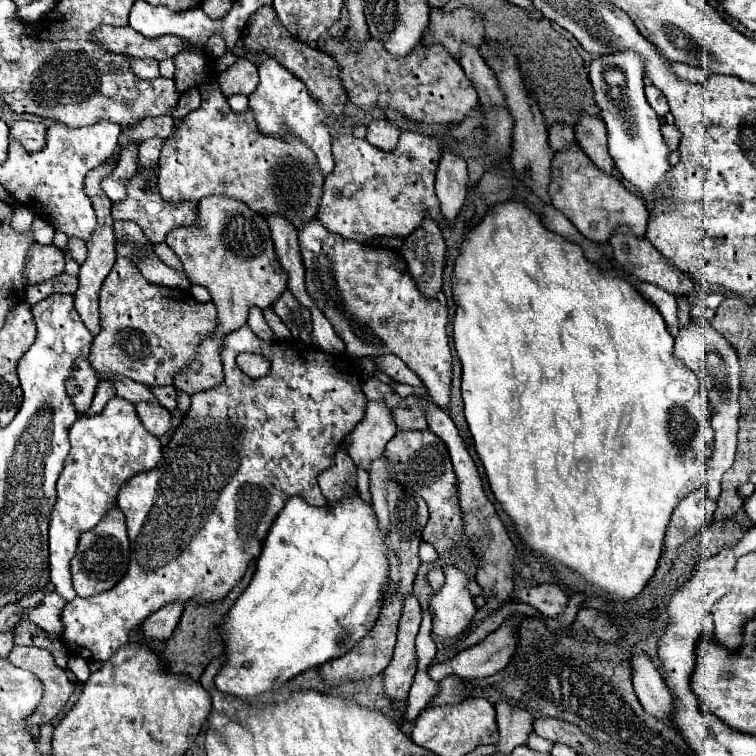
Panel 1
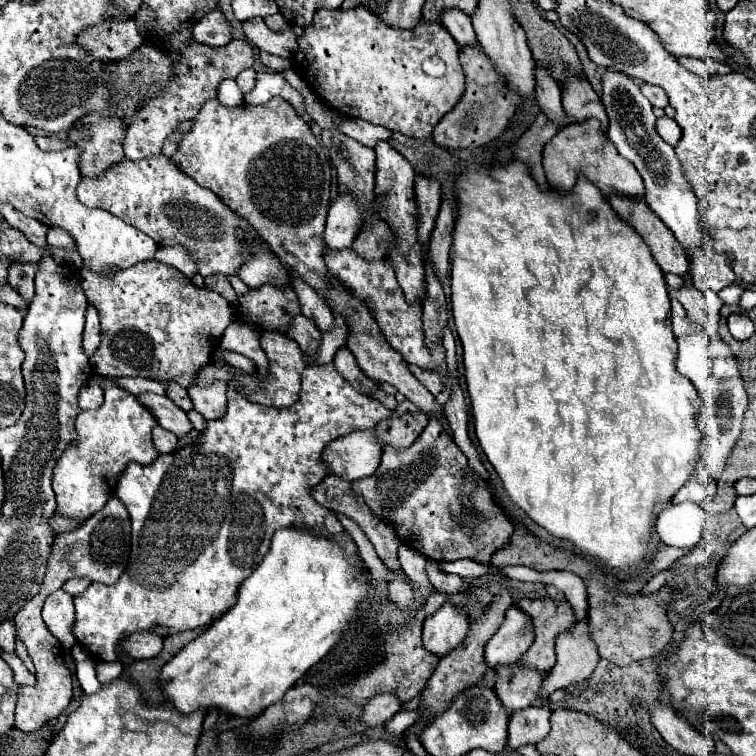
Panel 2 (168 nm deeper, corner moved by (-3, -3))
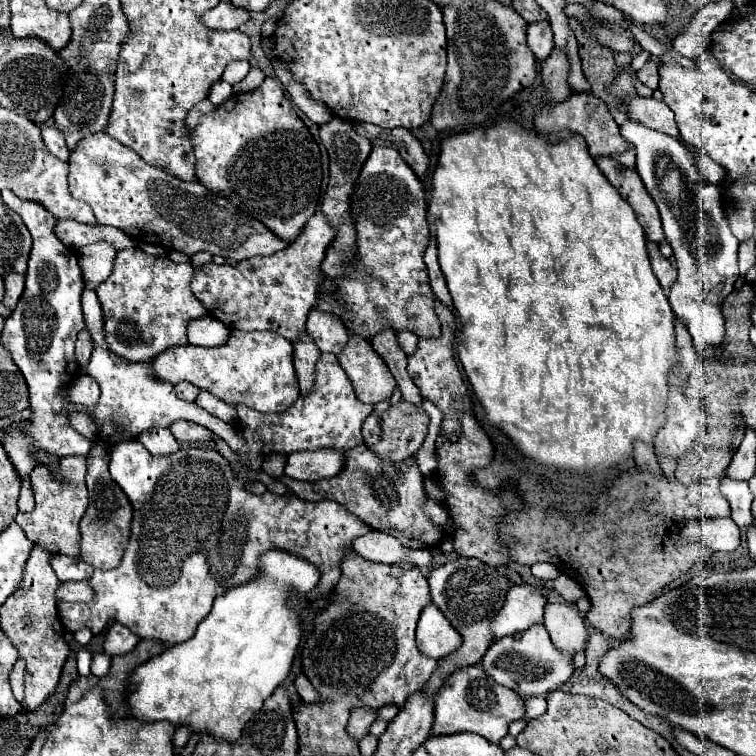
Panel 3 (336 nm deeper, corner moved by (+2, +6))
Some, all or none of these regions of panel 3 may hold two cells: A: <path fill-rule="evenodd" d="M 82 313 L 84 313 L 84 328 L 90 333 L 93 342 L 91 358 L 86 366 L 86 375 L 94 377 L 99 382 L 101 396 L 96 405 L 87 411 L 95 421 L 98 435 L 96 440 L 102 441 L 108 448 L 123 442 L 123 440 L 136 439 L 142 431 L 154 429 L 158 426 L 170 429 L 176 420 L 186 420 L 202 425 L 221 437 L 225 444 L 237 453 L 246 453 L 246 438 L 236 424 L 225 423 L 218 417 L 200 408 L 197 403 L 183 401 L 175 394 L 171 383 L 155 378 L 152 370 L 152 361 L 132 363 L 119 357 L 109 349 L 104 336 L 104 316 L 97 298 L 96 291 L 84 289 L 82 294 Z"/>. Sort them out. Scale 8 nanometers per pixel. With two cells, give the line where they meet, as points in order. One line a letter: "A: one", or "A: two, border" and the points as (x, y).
A: one

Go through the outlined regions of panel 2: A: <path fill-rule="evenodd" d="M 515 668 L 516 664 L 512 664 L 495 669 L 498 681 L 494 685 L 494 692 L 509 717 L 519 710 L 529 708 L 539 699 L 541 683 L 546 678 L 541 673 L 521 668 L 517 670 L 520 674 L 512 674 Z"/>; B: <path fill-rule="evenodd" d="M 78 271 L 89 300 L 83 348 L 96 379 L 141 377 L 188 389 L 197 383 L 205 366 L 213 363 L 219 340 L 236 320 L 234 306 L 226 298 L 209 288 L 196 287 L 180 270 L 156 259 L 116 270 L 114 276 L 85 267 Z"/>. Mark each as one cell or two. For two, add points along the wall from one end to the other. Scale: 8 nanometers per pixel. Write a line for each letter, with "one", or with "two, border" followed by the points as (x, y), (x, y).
A: one
B: two, border (89, 301), (96, 307), (100, 327), (99, 344), (89, 357)

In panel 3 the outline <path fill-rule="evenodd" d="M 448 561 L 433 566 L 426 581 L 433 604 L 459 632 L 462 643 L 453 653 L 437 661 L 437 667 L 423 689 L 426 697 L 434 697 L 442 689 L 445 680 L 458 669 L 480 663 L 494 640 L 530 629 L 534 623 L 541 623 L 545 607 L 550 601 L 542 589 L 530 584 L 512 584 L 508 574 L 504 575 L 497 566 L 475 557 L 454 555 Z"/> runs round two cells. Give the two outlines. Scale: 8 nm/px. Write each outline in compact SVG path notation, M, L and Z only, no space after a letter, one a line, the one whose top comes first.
M454 555L448 561L443 565L433 566L426 581L433 604L459 632L462 643L453 653L437 661L437 667L423 689L426 697L434 697L439 689L442 689L445 680L448 680L450 675L458 669L481 662L485 652L494 642L492 621L503 608L507 592L512 584L508 574L504 575L497 566L489 565L475 557Z
M511 584L503 608L492 621L494 640L530 629L544 620L544 610L550 601L547 593L530 584Z

